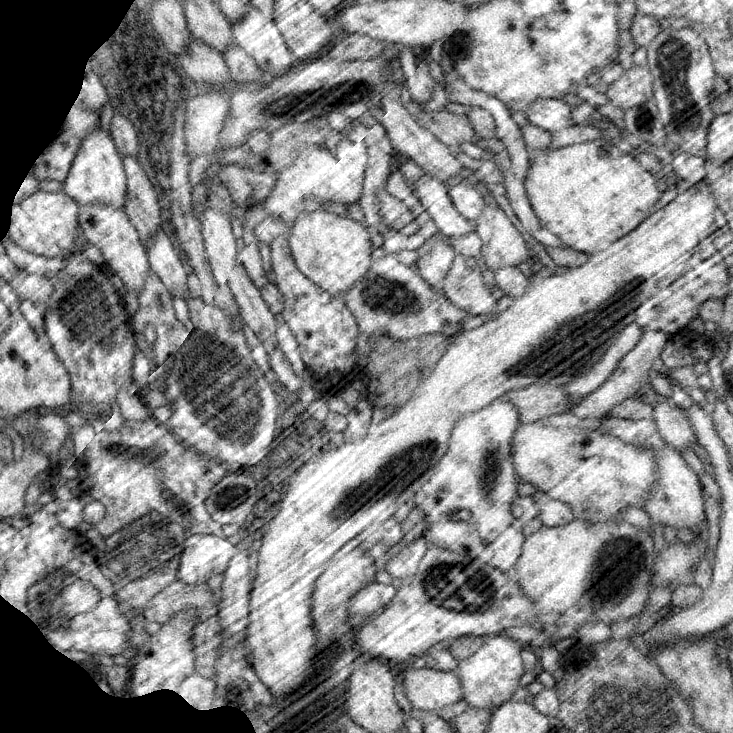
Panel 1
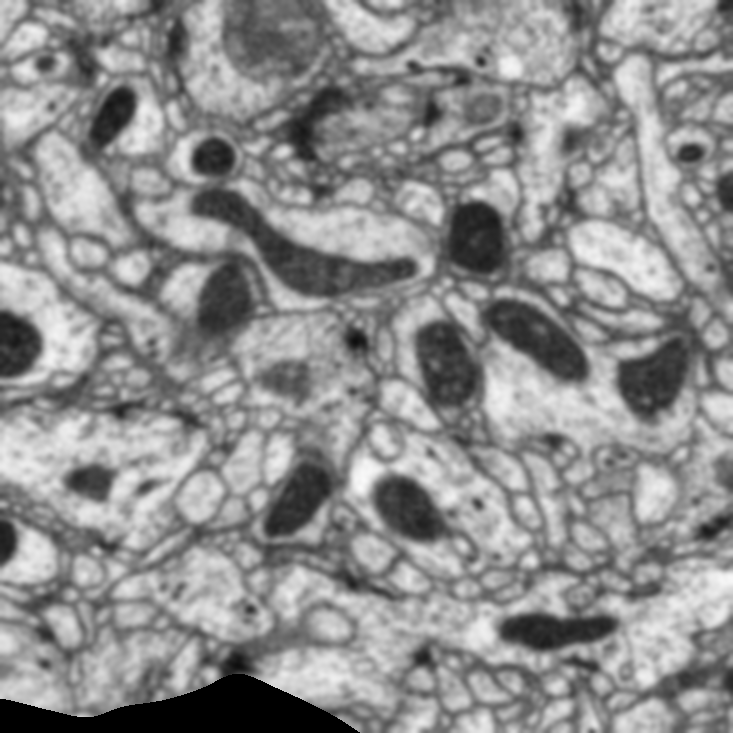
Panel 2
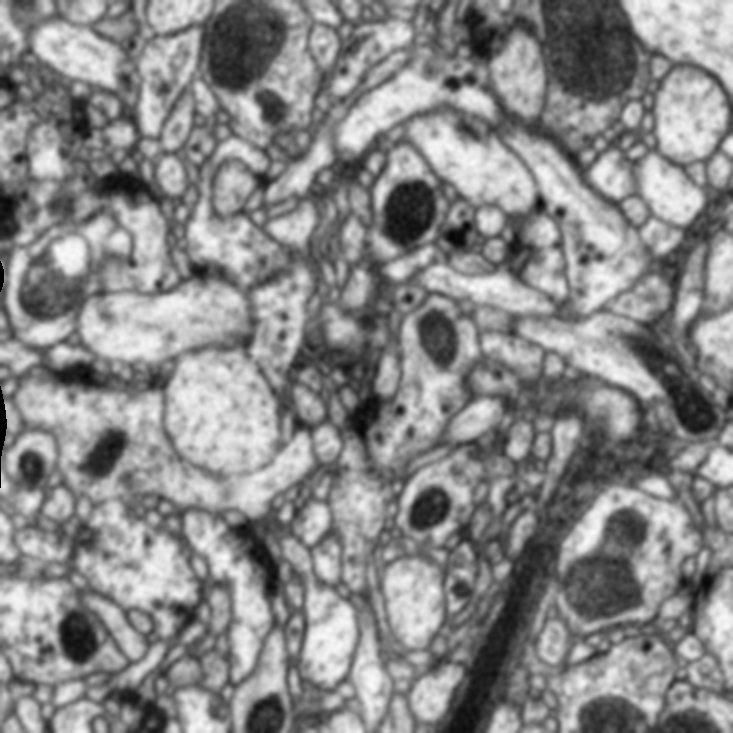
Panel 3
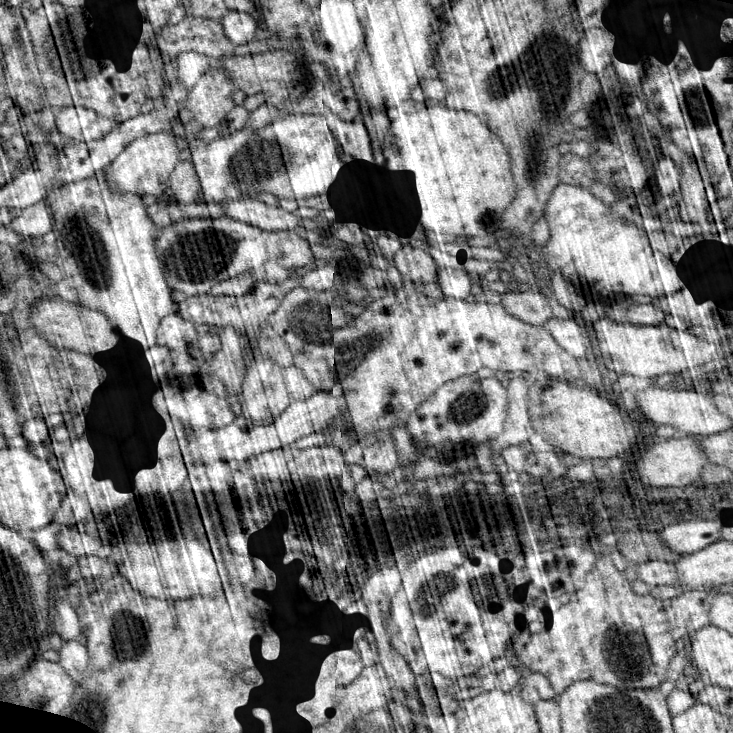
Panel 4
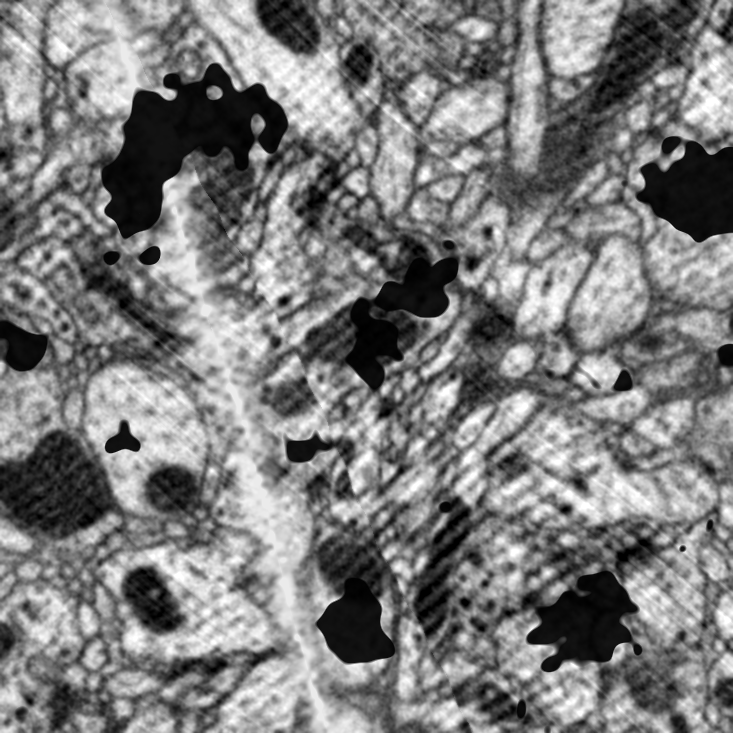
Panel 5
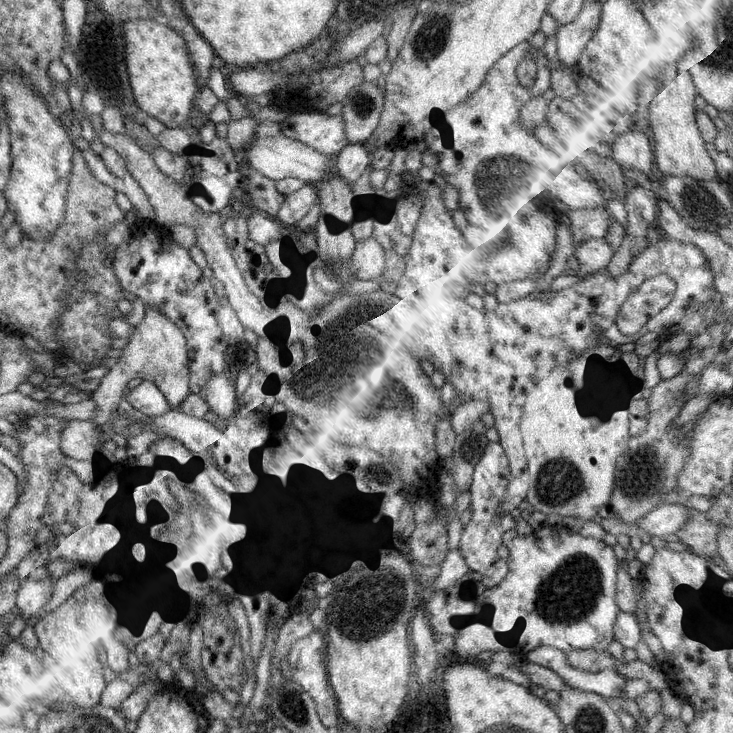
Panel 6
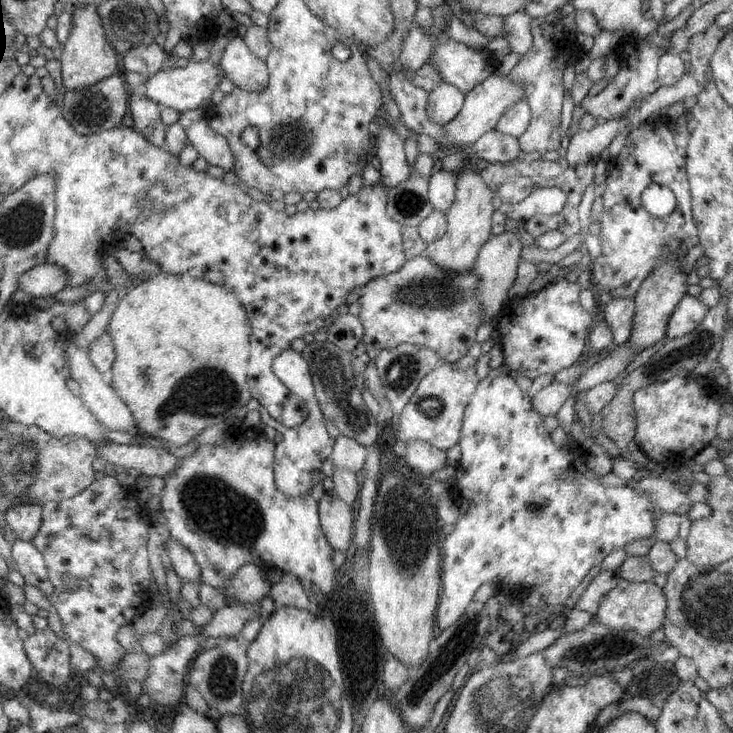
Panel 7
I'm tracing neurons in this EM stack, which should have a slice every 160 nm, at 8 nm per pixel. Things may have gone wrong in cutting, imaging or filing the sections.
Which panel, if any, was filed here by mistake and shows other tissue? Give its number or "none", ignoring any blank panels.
2

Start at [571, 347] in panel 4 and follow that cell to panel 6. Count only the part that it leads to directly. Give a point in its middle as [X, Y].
[450, 608]

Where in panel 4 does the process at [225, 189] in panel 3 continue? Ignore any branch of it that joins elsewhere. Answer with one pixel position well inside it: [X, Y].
[212, 99]

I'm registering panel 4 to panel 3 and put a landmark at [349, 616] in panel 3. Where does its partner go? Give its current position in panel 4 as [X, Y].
[601, 362]

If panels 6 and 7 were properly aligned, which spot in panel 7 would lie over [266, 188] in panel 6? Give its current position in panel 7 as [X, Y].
[533, 120]

